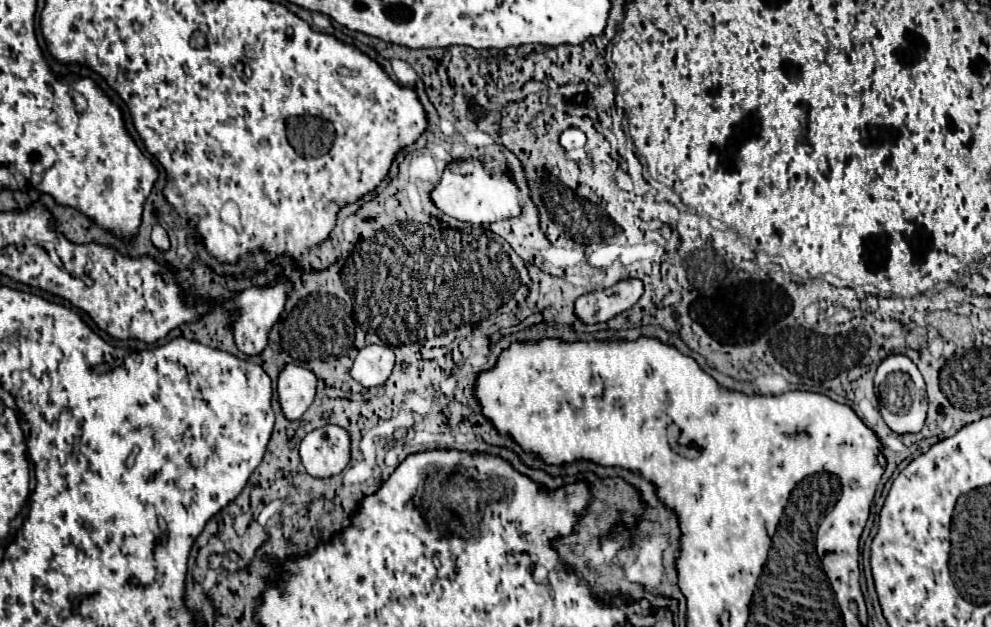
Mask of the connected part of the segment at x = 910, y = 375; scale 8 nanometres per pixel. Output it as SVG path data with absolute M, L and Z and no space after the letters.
M893 353L881 361L875 373L875 385L879 391L879 405L885 423L895 433L917 433L923 427L927 413L927 397L925 397L925 381L917 369L917 365L901 353Z

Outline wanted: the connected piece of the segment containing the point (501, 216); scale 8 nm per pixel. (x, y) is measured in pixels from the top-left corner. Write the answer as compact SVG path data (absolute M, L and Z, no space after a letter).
M465 159L449 163L439 179L439 183L431 191L431 201L449 217L467 221L467 223L495 223L505 221L509 217L521 215L521 193L513 179L513 171L505 169L501 175L493 175L483 167L477 159Z

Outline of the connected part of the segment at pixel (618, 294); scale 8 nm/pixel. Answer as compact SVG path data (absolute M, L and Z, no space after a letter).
M623 279L609 289L593 291L575 301L575 313L583 323L607 321L633 307L643 295L641 279Z

